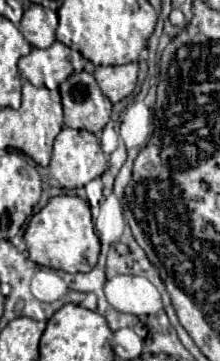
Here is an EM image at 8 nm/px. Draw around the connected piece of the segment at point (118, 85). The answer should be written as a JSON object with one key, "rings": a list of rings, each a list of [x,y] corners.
{"rings":[[[137,63],[113,65],[113,67],[97,67],[95,79],[101,91],[111,99],[111,103],[121,101],[129,93],[135,91],[137,85]]]}

